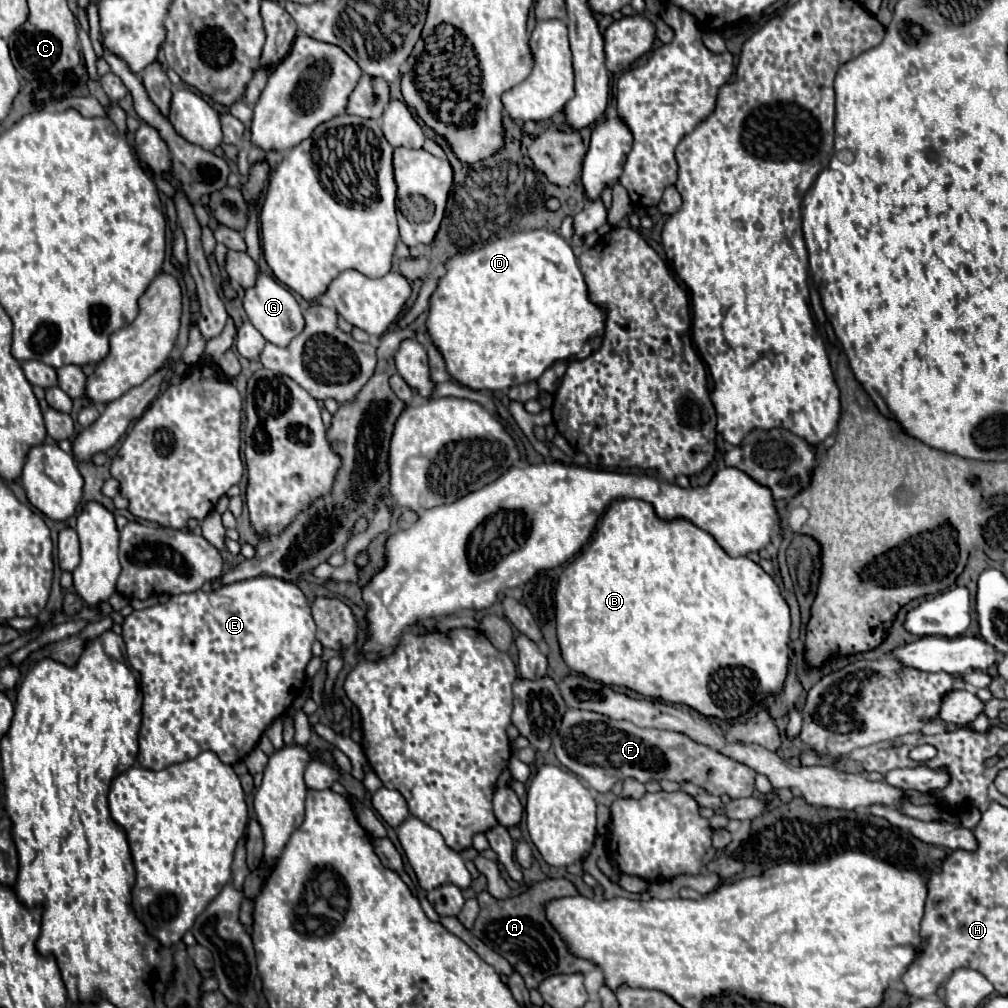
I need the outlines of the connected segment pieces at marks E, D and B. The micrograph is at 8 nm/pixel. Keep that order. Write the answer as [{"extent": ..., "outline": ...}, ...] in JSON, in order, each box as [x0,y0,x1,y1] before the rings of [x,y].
[{"extent":[122,576,316,770],"outline":[[[258,576],[258,578],[226,584],[220,590],[212,590],[212,592],[196,590],[190,594],[178,594],[178,596],[172,596],[164,604],[156,604],[156,606],[144,608],[144,610],[134,610],[122,622],[122,638],[126,644],[130,664],[140,672],[140,688],[144,694],[142,728],[140,728],[140,736],[138,736],[140,750],[138,750],[136,760],[146,770],[162,770],[162,768],[172,766],[176,762],[196,758],[204,750],[214,752],[224,764],[236,764],[236,762],[244,760],[256,748],[264,730],[276,718],[280,718],[284,712],[288,712],[292,702],[296,700],[296,696],[302,692],[302,686],[306,682],[306,664],[312,658],[312,644],[316,640],[316,626],[314,626],[314,620],[310,614],[310,604],[296,584],[284,582],[280,578]]]},{"extent":[426,230,604,390],"outline":[[[526,230],[526,232],[514,232],[510,236],[502,234],[500,240],[486,242],[484,248],[460,252],[460,254],[448,258],[444,262],[444,266],[446,266],[446,274],[438,280],[438,286],[436,286],[434,294],[430,296],[426,332],[428,332],[430,340],[432,340],[432,344],[442,354],[448,374],[456,382],[460,382],[462,386],[468,386],[472,390],[504,390],[504,388],[512,388],[512,386],[518,386],[518,384],[524,384],[524,382],[538,380],[542,376],[542,370],[546,370],[550,366],[550,362],[556,362],[558,358],[570,358],[570,360],[572,358],[586,358],[586,354],[590,354],[590,350],[598,348],[598,342],[602,340],[604,314],[602,314],[602,310],[598,310],[598,306],[594,306],[588,300],[588,292],[586,292],[584,276],[582,276],[580,266],[578,266],[578,258],[576,258],[574,250],[570,248],[570,244],[564,238],[560,238],[558,234],[548,232],[548,230]]]},{"extent":[556,498,790,720],"outline":[[[634,498],[614,500],[608,506],[592,540],[560,574],[558,590],[556,590],[556,632],[558,632],[562,658],[574,672],[586,674],[588,678],[594,678],[598,682],[606,682],[608,686],[626,686],[630,690],[640,692],[646,698],[658,698],[674,704],[688,704],[704,716],[714,716],[722,720],[738,718],[740,714],[750,710],[756,704],[756,700],[764,700],[768,694],[780,692],[788,672],[786,668],[788,668],[788,656],[790,656],[790,646],[788,646],[790,610],[774,580],[750,558],[728,556],[708,532],[694,526],[690,520],[686,518],[662,520],[656,516],[652,504],[644,500],[634,500]]]}]

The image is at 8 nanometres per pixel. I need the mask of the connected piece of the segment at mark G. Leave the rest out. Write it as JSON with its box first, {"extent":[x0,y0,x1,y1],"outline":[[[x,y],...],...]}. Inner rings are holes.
{"extent":[242,272,302,346],"outline":[[[258,272],[256,284],[252,288],[246,288],[242,304],[244,304],[244,310],[246,310],[252,326],[268,342],[274,342],[276,346],[286,346],[290,342],[290,338],[294,338],[294,334],[298,334],[302,330],[300,304],[296,302],[296,298],[292,296],[292,292],[286,286],[282,286],[278,280],[274,280],[272,276],[268,276],[264,272]]]}

